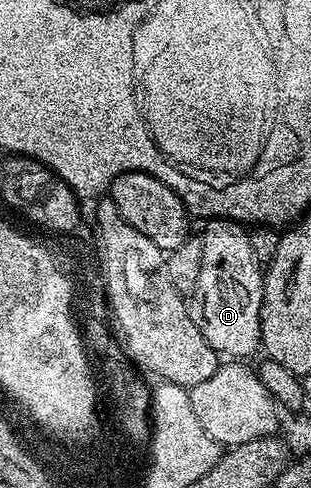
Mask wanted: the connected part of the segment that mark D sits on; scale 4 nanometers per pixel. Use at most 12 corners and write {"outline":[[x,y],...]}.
{"outline":[[210,218],[190,319],[220,356],[260,346],[248,228]]}

